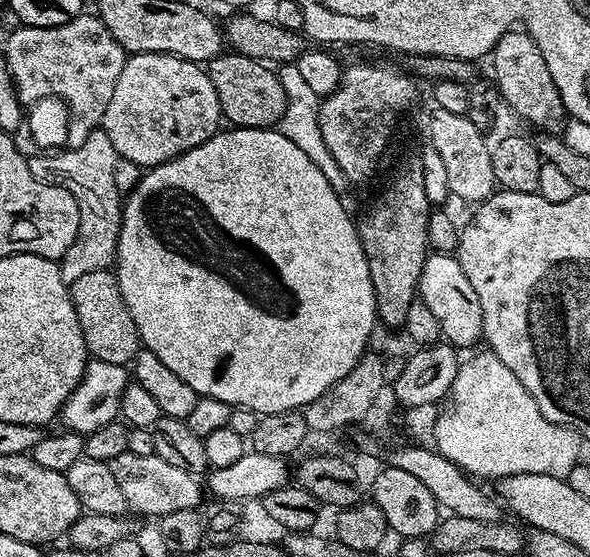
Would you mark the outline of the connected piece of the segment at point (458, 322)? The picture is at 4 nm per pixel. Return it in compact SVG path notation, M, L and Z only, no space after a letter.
M436 252L427 256L418 284L418 297L432 311L436 323L440 323L443 338L455 349L465 351L469 345L483 340L484 315L480 311L480 298L472 283L468 283L468 275L464 275L457 256Z

